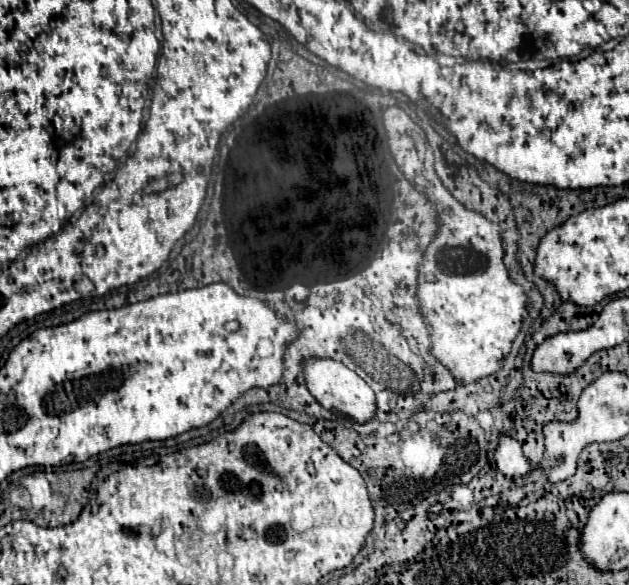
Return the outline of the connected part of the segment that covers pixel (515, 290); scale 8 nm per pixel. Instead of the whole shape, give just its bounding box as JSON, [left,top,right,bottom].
[383,107,529,383]

